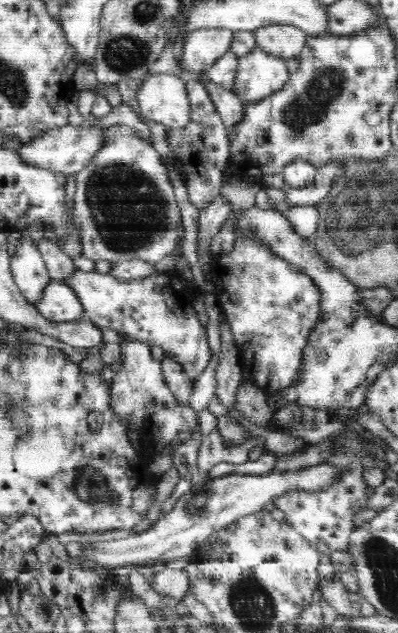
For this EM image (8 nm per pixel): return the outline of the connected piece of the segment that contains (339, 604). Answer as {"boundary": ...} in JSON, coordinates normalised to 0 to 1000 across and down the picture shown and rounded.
{"boundary":[[[854,913],[802,919],[807,945],[834,956],[852,972],[867,975],[930,975],[945,972],[945,961],[902,935],[884,935],[854,919]]]}

